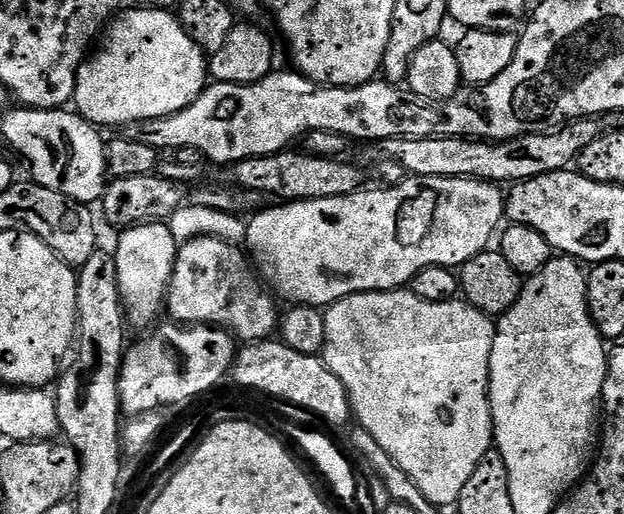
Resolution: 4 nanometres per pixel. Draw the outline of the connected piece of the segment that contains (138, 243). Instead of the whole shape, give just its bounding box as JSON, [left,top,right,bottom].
[117,222,179,331]

